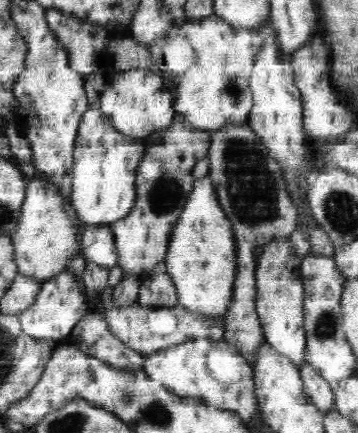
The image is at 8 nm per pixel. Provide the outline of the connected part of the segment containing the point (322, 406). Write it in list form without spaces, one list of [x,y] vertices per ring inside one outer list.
[[[307,363],[298,369],[304,384],[304,391],[317,410],[324,415],[335,410],[334,385],[324,380],[320,373]]]

